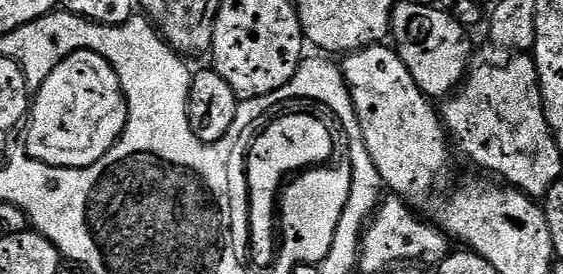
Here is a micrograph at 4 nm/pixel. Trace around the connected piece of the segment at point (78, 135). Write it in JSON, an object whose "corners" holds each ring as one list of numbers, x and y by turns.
{"corners":[[74,51,46,75,34,95,34,105,24,136,27,158,56,168,88,168,114,147,126,128,127,105,119,77,106,58,95,51]]}

